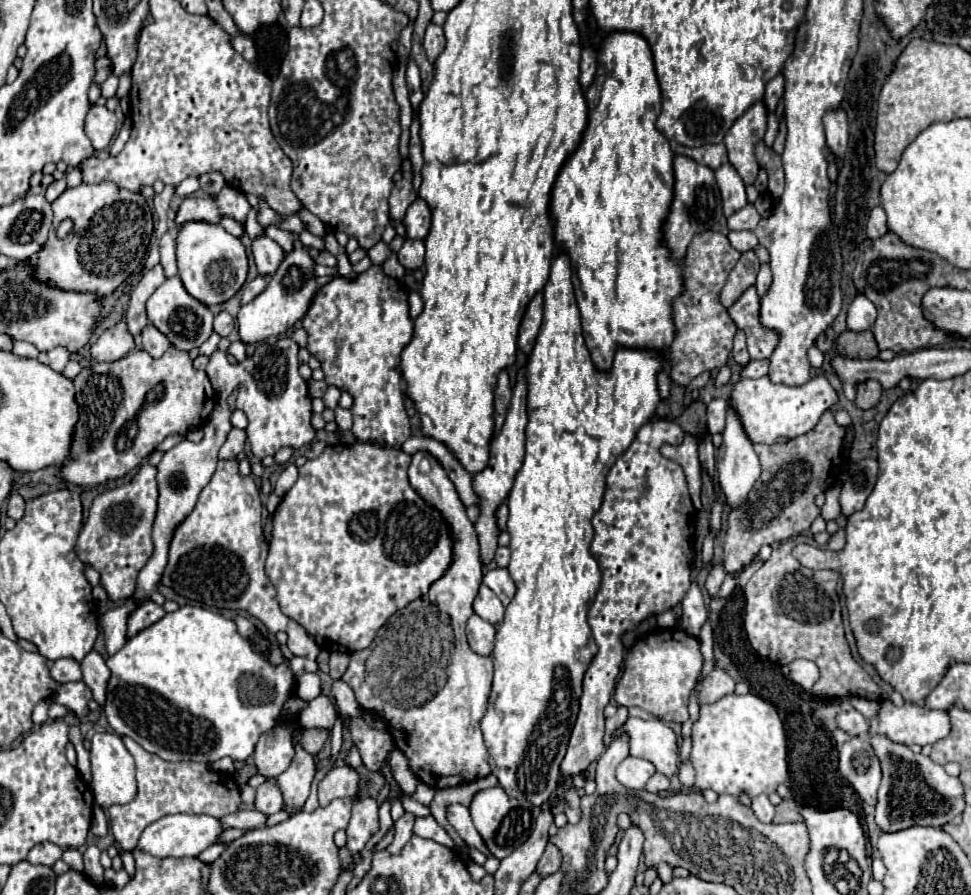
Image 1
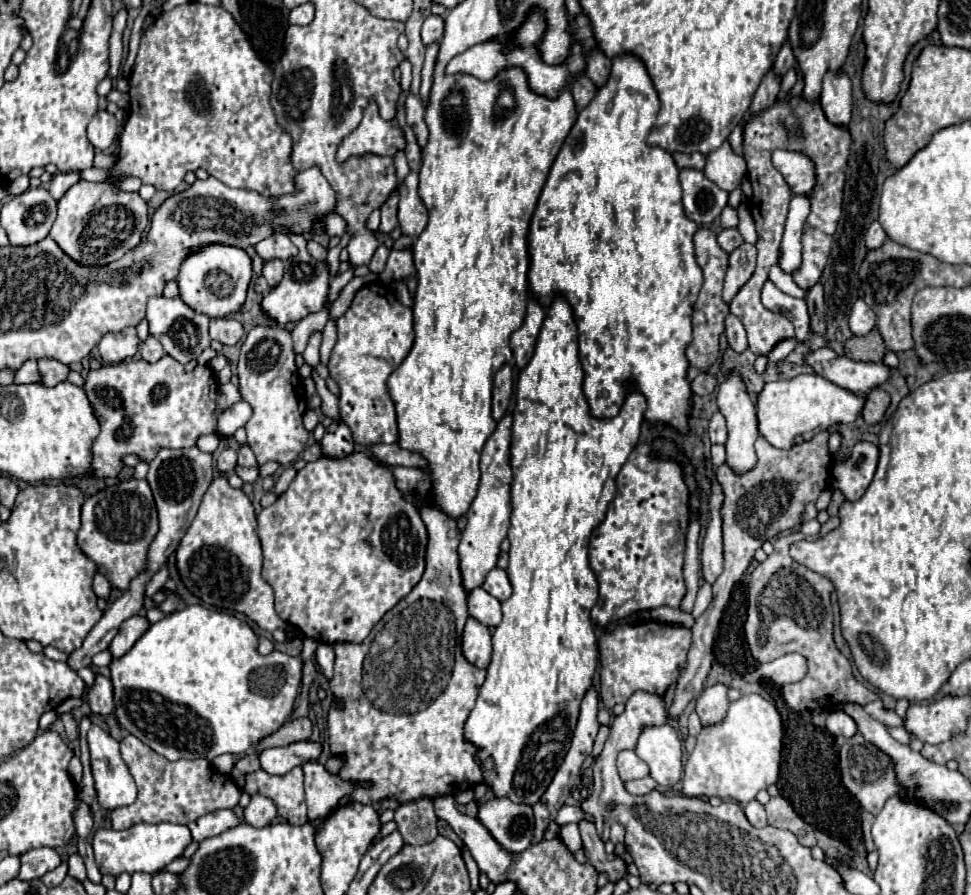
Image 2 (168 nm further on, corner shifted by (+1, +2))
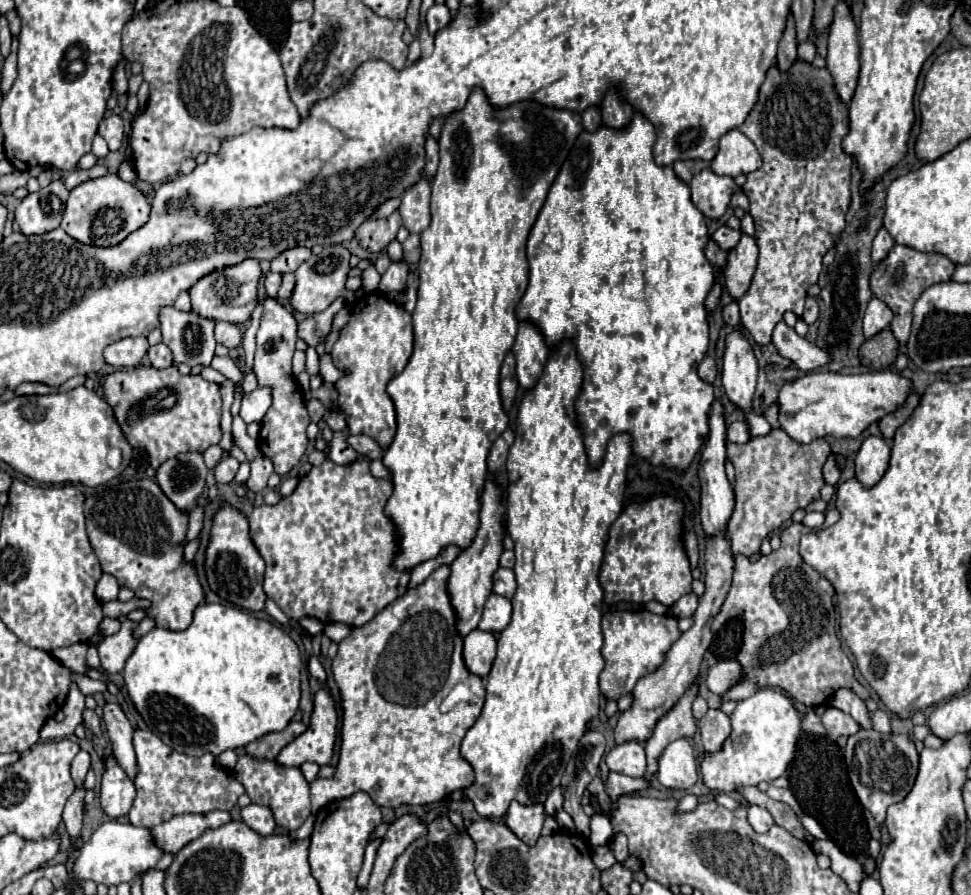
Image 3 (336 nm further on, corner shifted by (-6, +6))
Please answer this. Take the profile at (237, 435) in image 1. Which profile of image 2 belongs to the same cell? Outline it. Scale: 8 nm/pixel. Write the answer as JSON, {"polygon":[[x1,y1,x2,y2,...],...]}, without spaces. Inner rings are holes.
{"polygon":[[227,446,223,448,219,454,217,454,217,470,221,474,229,474,235,470,235,464,237,464,237,450]]}

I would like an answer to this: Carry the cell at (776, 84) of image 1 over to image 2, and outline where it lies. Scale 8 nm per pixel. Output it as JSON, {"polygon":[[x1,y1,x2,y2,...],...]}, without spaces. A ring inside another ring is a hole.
{"polygon":[[785,40,783,48,779,50,779,54,777,54,777,58,775,58,775,68,777,68,777,72,785,74,785,72,787,72,789,68,793,68,793,66,795,66,795,54,793,54,793,48,791,48,789,40]]}

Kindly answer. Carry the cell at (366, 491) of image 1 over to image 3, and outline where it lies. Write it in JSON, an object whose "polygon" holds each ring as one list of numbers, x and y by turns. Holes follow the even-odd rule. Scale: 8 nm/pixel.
{"polygon":[[366,458,356,460,356,462,352,462,352,464,346,464,346,466,340,466,340,464,334,464,332,460,326,460,324,464,314,466,314,468,310,470,310,474,306,474,306,476,298,482,296,490,294,490,290,496,284,496,278,504,274,504,274,506,262,504,262,506,254,508,254,512,252,512,250,518,248,518,248,520,250,520,250,536,252,536,252,540,254,540,256,548,258,548,258,552,262,554,262,558,264,558,264,562,266,562,263,582,266,596,268,596,270,600,274,600,274,602,280,606,280,610,282,610,288,618,292,618,292,620,296,620,296,622,300,622,302,618,310,616,310,618,318,618,322,624,340,622,340,624,346,624,346,626,352,626,352,628,360,628,360,626,368,624,368,622,370,622,378,612,382,612,390,602,394,602,396,598,400,598,400,596,408,590,408,582,410,582,410,574,412,574,412,572,410,572,410,570,402,570,402,572,400,572,400,570,396,570,396,568,392,566,394,558,400,554,398,528,396,528,396,524,394,524,394,522,386,516,386,512,384,512,386,502,388,502,388,498,392,496,392,492,394,492,392,480,372,476,372,472,370,472,370,462,368,462]]}

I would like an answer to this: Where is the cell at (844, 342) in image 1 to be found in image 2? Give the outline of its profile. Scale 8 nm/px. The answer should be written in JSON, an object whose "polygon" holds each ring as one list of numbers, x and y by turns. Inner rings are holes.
{"polygon":[[871,330,867,336,853,336,845,342,845,356,855,362,881,362,887,348,877,330]]}

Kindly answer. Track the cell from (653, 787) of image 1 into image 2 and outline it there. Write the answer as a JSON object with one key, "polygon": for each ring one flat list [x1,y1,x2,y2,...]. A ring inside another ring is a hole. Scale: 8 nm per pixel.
{"polygon":[[651,776,641,778,641,780,627,780,627,782,625,782,625,790,627,790,629,794,633,794,633,796,649,794,649,792,655,790,655,788,657,788,657,782,655,782]]}

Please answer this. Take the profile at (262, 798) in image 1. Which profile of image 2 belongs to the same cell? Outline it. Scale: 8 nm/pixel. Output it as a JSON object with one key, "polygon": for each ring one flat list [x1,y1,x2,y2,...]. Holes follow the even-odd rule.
{"polygon":[[261,794,253,796,251,802,249,802,249,806,245,808,245,822,251,824,251,826,255,826,255,828,269,826,275,820,275,816,277,816,275,804,269,798,261,796]]}

